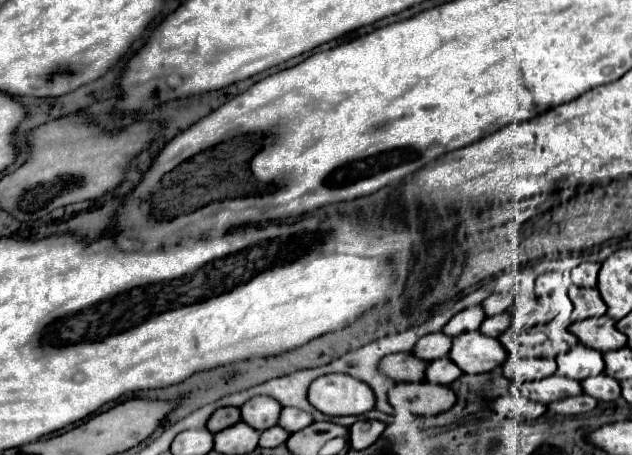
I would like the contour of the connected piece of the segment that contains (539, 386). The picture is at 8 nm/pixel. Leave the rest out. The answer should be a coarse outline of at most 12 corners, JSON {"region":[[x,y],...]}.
{"region":[[560,375],[522,383],[518,395],[544,405],[584,393]]}

